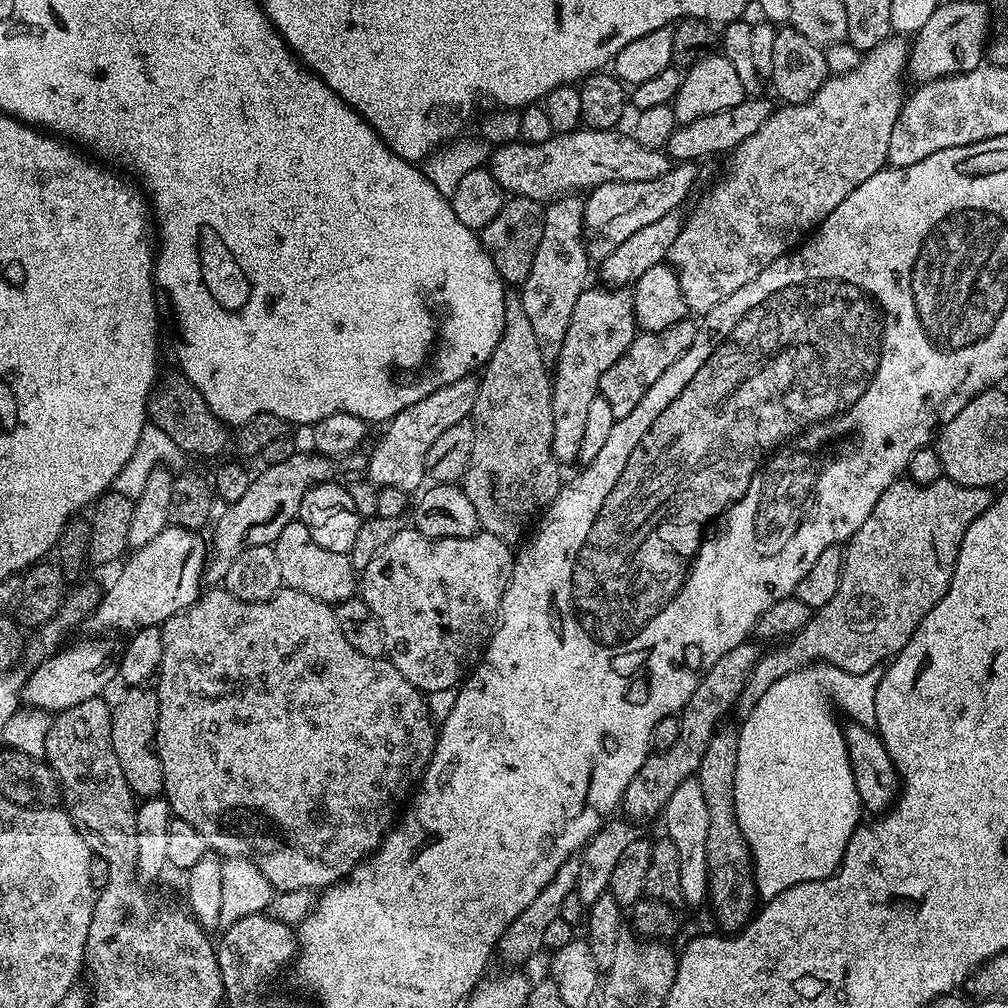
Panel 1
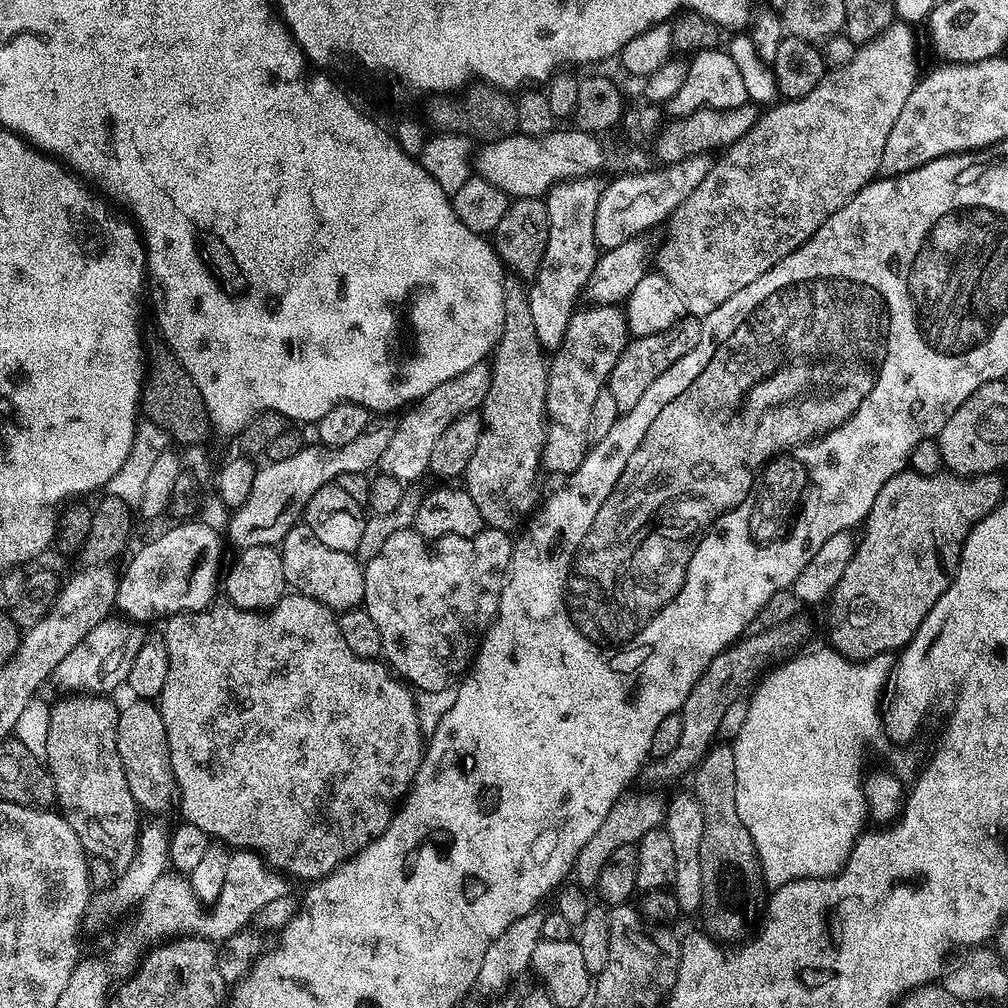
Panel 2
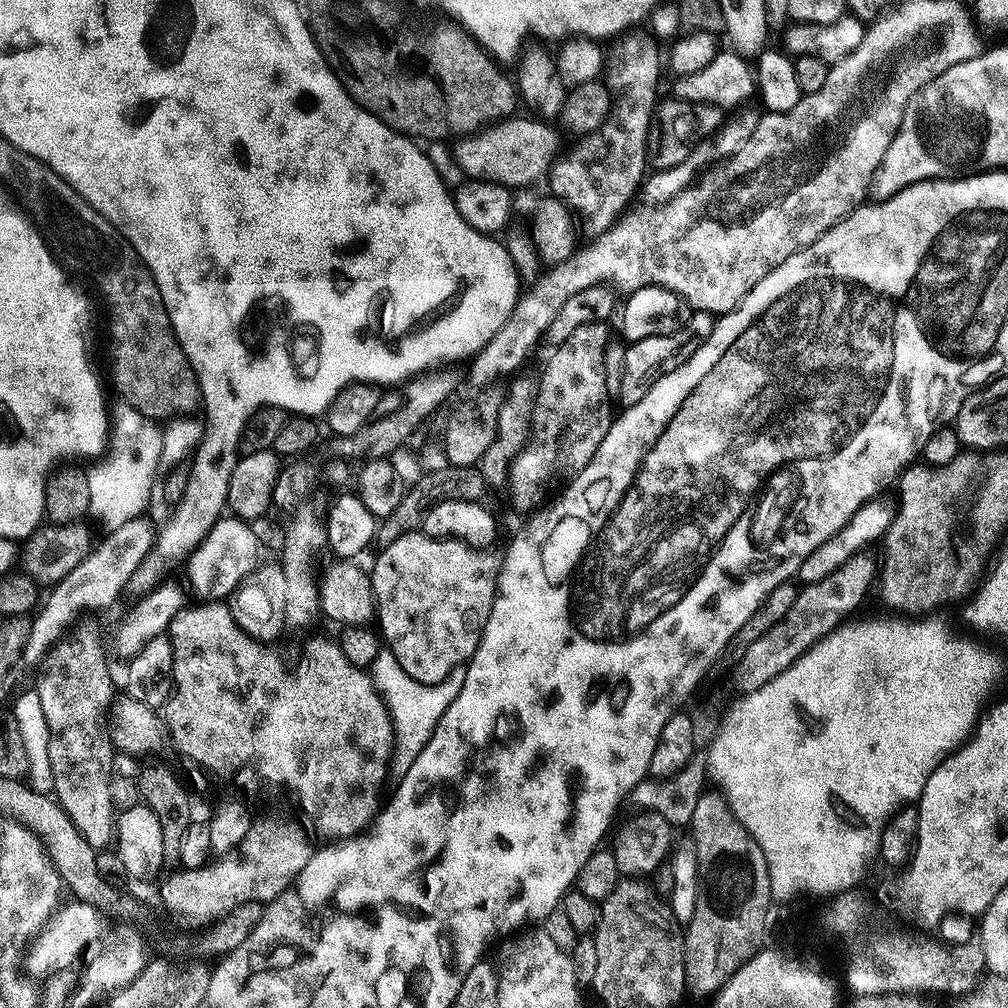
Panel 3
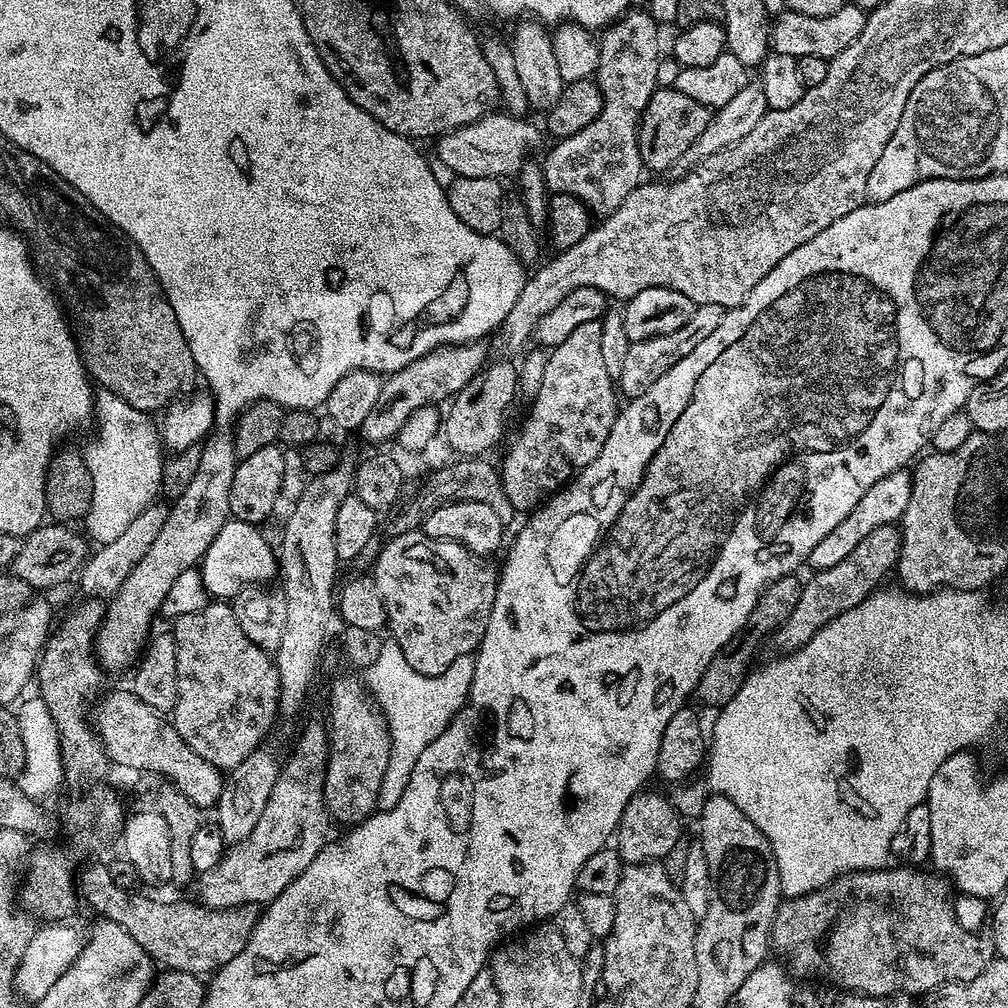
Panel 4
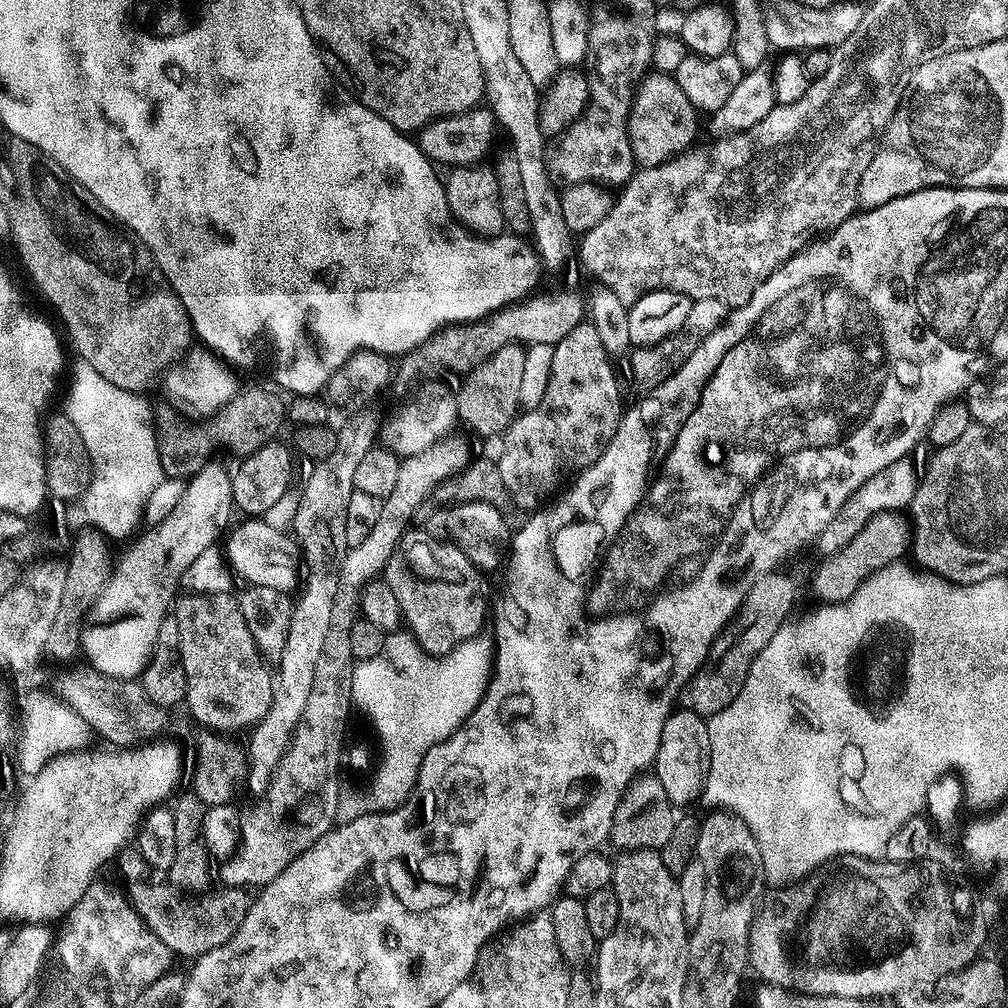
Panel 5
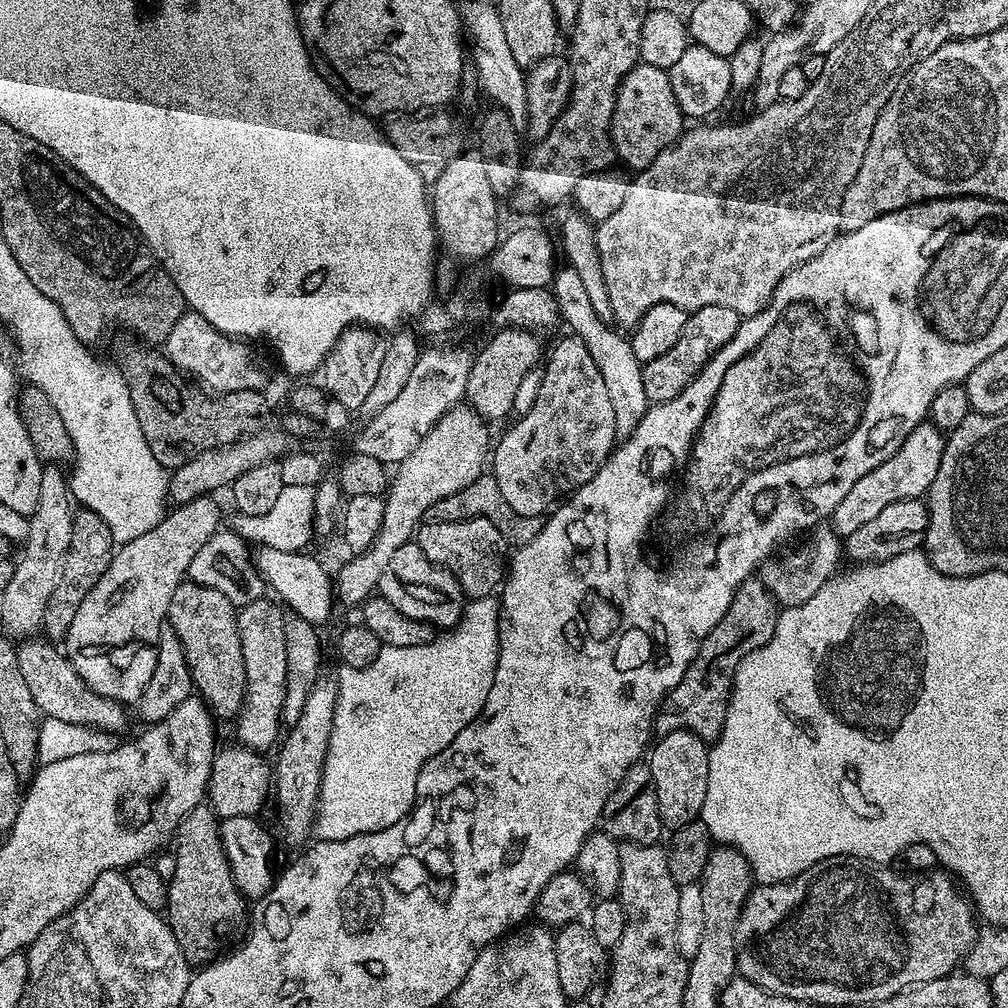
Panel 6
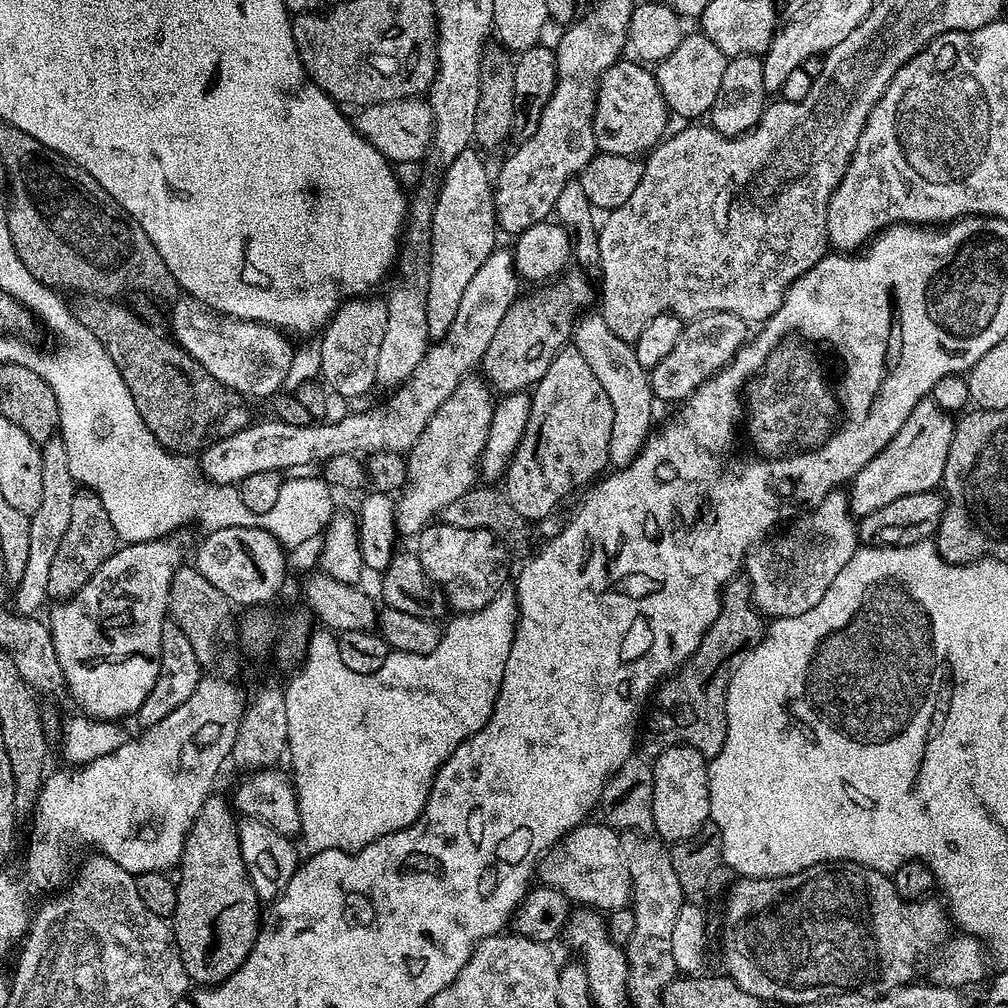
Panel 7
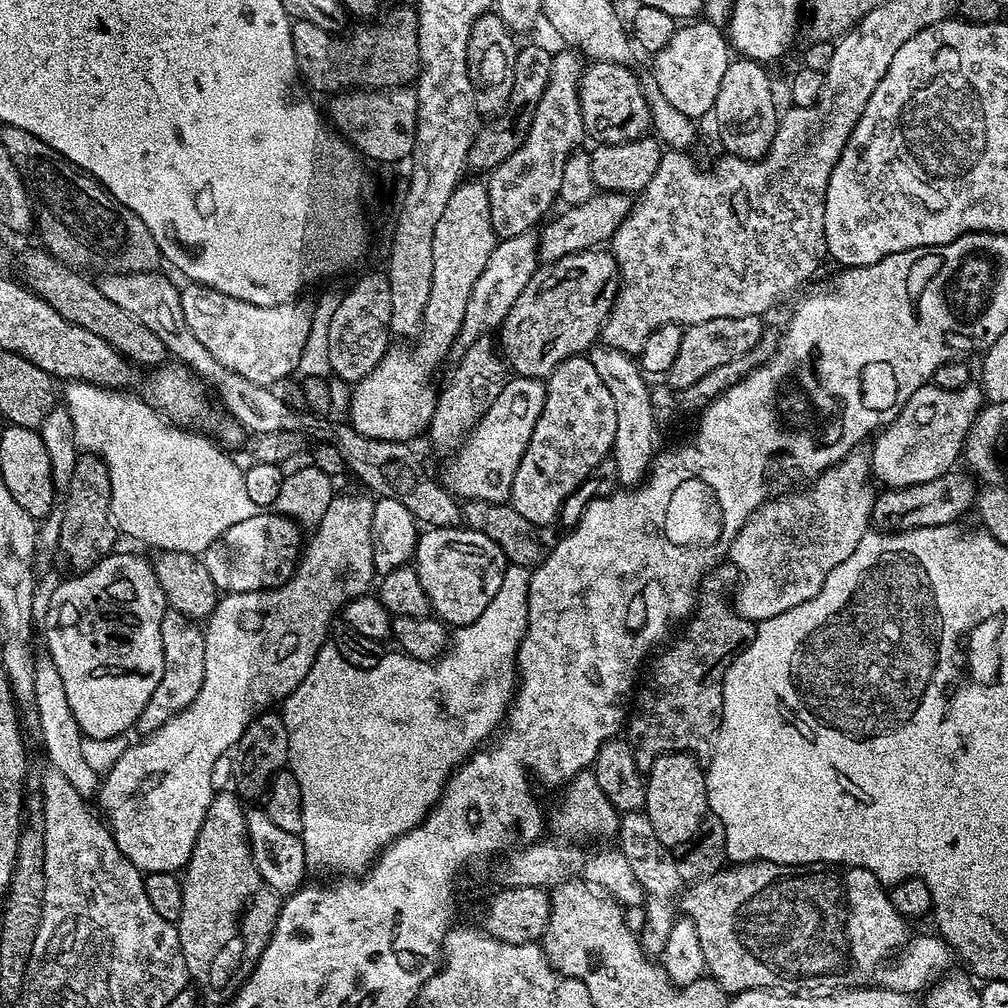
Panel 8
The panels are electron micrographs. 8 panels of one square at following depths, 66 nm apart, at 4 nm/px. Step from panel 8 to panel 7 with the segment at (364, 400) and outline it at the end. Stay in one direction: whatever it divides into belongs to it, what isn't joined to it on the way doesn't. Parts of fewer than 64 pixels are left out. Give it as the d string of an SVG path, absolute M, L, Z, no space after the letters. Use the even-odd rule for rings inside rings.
M469 146L465 152L447 165L448 174L436 195L434 218L432 219L432 245L430 246L430 286L426 302L426 322L428 334L432 338L446 336L455 322L458 306L466 284L482 267L482 262L498 248L498 225L494 210L493 177L488 176L488 168L475 147Z

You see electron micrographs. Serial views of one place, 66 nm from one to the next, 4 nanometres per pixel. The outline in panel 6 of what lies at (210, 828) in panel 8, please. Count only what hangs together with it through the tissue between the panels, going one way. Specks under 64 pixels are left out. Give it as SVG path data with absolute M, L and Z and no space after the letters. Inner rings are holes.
M201 802L197 808L190 810L180 823L176 825L174 845L176 844L176 869L172 872L172 880L167 881L168 902L166 905L166 919L168 927L176 935L181 949L189 961L208 962L213 959L212 947L216 944L216 932L236 924L240 919L245 919L244 900L241 889L237 888L232 880L232 869L224 857L224 849L220 846L218 833L218 817L207 803ZM241 896L241 897L240 897ZM180 904L192 904L189 908L180 909Z

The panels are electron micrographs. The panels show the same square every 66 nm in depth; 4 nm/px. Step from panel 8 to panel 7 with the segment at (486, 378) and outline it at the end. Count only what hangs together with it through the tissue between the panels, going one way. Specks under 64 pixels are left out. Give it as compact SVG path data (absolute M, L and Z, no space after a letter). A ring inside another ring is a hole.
M464 379L438 406L407 457L407 484L395 501L396 530L401 537L419 536L433 517L450 506L450 502L462 498L462 494L469 492L477 483L480 456L490 434L494 392L483 379L474 379Z

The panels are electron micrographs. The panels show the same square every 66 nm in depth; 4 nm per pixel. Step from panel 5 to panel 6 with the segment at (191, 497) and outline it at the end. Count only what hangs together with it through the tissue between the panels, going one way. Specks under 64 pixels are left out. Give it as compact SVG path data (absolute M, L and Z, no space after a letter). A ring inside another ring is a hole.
M200 495L196 500L188 504L177 503L171 511L160 520L154 530L134 538L130 542L119 545L113 551L110 566L98 578L98 582L89 590L77 608L74 620L70 622L66 637L66 655L71 660L74 670L84 680L84 685L100 696L119 701L124 706L139 701L146 682L150 680L150 674L154 674L156 660L136 660L136 666L110 666L110 658L107 654L101 656L84 656L84 648L104 648L103 650L118 649L124 645L155 645L160 637L160 627L166 622L170 598L174 598L174 590L178 590L180 584L185 583L188 575L188 567L202 549L206 541L221 527L220 512L212 501L211 495Z

